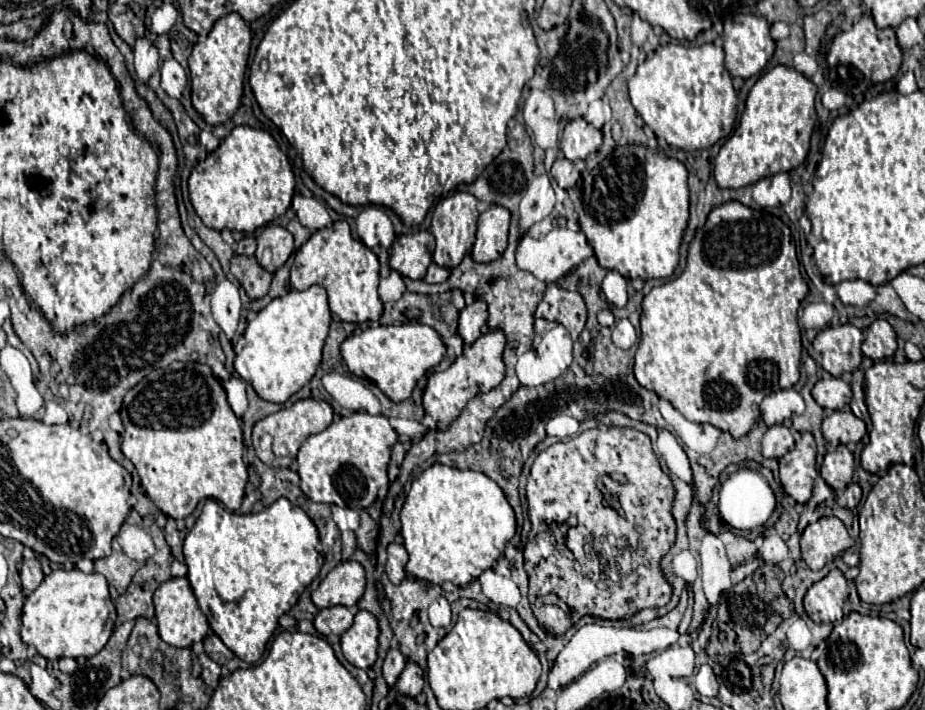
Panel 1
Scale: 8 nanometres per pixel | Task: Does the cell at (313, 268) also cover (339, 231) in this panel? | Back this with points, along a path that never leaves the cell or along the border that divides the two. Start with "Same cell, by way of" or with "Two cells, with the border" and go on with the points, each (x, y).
Same cell, by way of (327, 254)

